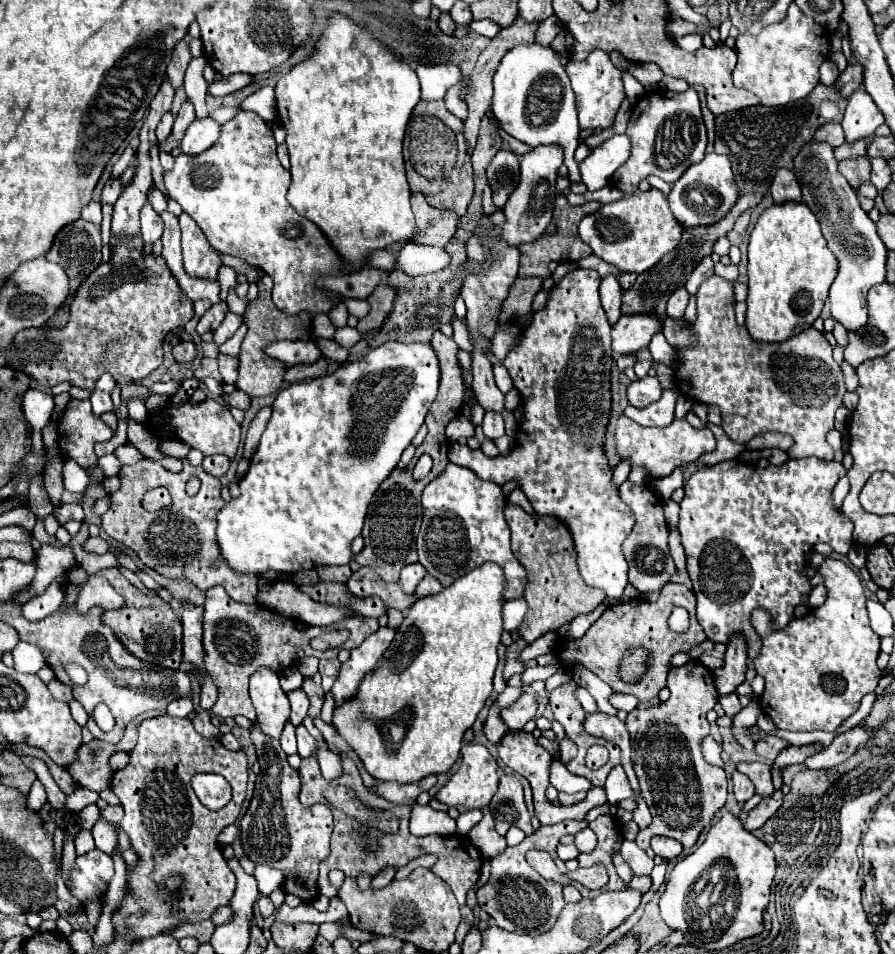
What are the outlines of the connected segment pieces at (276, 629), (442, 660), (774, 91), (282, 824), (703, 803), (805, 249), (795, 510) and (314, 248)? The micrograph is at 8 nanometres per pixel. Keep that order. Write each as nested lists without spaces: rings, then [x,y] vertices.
[[[212,586],[206,594],[206,602],[204,602],[204,648],[206,648],[206,670],[212,676],[212,680],[216,682],[218,688],[218,700],[216,704],[210,708],[210,712],[218,718],[234,718],[238,714],[246,716],[252,724],[256,724],[256,714],[248,696],[248,680],[252,676],[252,672],[256,672],[258,668],[270,668],[274,672],[284,672],[290,666],[296,666],[302,658],[306,656],[316,656],[316,658],[336,658],[340,648],[332,648],[328,652],[316,652],[310,648],[310,640],[320,636],[322,632],[328,632],[328,628],[322,626],[308,626],[302,624],[300,620],[294,618],[286,618],[286,616],[276,616],[272,610],[262,608],[258,604],[242,604],[236,602],[228,596],[228,592],[222,586]]]
[[[482,564],[440,594],[420,598],[408,610],[382,660],[360,682],[356,696],[334,706],[330,724],[346,740],[372,778],[380,782],[414,784],[430,774],[444,774],[452,768],[460,754],[464,732],[476,722],[480,708],[492,692],[492,676],[498,664],[496,648],[504,630],[502,588],[502,570],[496,564]]]
[[[790,6],[788,16],[780,24],[764,28],[758,36],[740,34],[734,48],[738,54],[734,84],[754,92],[764,106],[784,106],[806,98],[818,84],[818,68],[828,56],[828,46],[822,46],[820,24],[804,20],[798,6]]]
[[[258,728],[252,730],[250,734],[252,744],[256,748],[258,754],[258,762],[260,762],[260,780],[256,782],[254,788],[254,798],[242,818],[240,824],[240,842],[242,848],[246,852],[246,856],[254,862],[254,864],[268,864],[270,868],[282,870],[284,872],[284,892],[298,896],[302,902],[311,902],[319,894],[317,891],[317,880],[319,874],[319,864],[328,856],[330,852],[330,837],[333,830],[333,816],[328,805],[324,803],[315,804],[309,808],[305,808],[300,804],[298,795],[300,794],[300,776],[298,770],[294,770],[288,760],[286,754],[282,752],[282,748],[274,748],[272,746],[272,738],[264,736],[264,732],[258,732]]]
[[[688,662],[672,668],[668,674],[668,688],[670,698],[666,702],[636,708],[626,718],[626,728],[632,740],[634,770],[640,780],[640,794],[652,812],[652,824],[636,836],[636,844],[644,850],[650,848],[650,838],[656,834],[674,840],[678,840],[680,834],[680,844],[684,848],[692,848],[700,832],[726,802],[726,774],[720,766],[708,764],[700,750],[702,740],[710,734],[706,712],[718,702],[710,670],[700,662]]]
[[[788,202],[782,206],[774,204],[768,210],[764,210],[750,234],[750,244],[748,244],[746,328],[752,334],[752,340],[766,342],[766,344],[786,342],[788,338],[810,328],[822,312],[822,306],[828,296],[828,288],[836,276],[836,268],[838,268],[836,258],[828,250],[820,224],[816,216],[812,216],[812,210],[796,202]]]
[[[738,458],[718,462],[714,466],[702,466],[684,484],[684,500],[680,502],[680,534],[686,552],[686,568],[698,598],[696,614],[708,640],[728,644],[734,634],[742,634],[748,648],[748,660],[754,660],[760,652],[760,636],[750,626],[750,614],[754,608],[766,608],[776,626],[786,626],[798,604],[808,606],[812,590],[806,576],[806,554],[812,554],[816,542],[826,542],[838,554],[848,554],[852,548],[852,522],[832,502],[832,490],[836,482],[846,474],[846,468],[832,460],[800,458],[788,460],[784,466],[752,466]]]
[[[240,110],[232,120],[228,120],[220,128],[220,138],[214,146],[210,146],[206,152],[198,156],[186,156],[180,154],[176,158],[174,170],[164,172],[164,182],[168,188],[168,194],[172,200],[176,200],[186,214],[194,218],[194,222],[200,226],[208,242],[224,254],[238,256],[246,260],[248,264],[264,270],[272,282],[272,300],[278,310],[286,314],[296,312],[328,312],[334,302],[326,296],[324,290],[314,286],[314,280],[318,276],[340,276],[342,260],[328,244],[326,236],[320,232],[316,224],[300,216],[296,210],[290,208],[286,200],[286,190],[290,186],[290,172],[282,168],[276,156],[276,140],[272,136],[272,128],[254,112]]]

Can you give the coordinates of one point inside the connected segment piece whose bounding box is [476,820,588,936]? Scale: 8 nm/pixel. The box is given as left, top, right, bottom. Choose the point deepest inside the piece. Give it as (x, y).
(518, 899)

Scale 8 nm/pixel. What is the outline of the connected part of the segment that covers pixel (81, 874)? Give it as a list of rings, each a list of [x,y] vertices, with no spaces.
[[[90,850],[76,858],[74,870],[70,870],[70,892],[84,904],[86,900],[104,900],[108,884],[114,876],[114,862],[100,850]]]

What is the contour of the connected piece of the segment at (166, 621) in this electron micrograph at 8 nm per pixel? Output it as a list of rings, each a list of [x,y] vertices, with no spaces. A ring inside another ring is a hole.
[[[104,568],[100,570],[100,576],[106,578],[124,596],[124,606],[120,610],[106,610],[102,614],[104,624],[108,624],[114,630],[114,636],[122,642],[122,646],[138,660],[178,670],[182,662],[182,624],[172,606],[164,602],[160,596],[148,596],[142,590],[138,590],[116,568]]]

